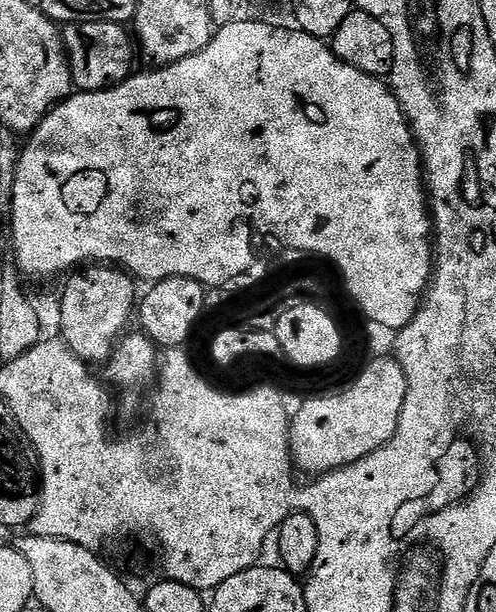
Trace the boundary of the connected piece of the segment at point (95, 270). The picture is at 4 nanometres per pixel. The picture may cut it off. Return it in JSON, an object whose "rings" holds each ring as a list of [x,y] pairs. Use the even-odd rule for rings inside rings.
{"rings":[[[85,265],[74,270],[65,281],[65,292],[61,295],[60,338],[64,339],[65,344],[77,356],[85,360],[86,364],[94,365],[93,363],[98,363],[98,365],[104,365],[113,356],[113,351],[117,348],[117,344],[121,342],[122,335],[126,334],[127,328],[130,326],[130,324],[128,325],[129,318],[132,315],[134,318],[135,308],[139,303],[138,284],[129,272],[121,270],[116,265]]]}

